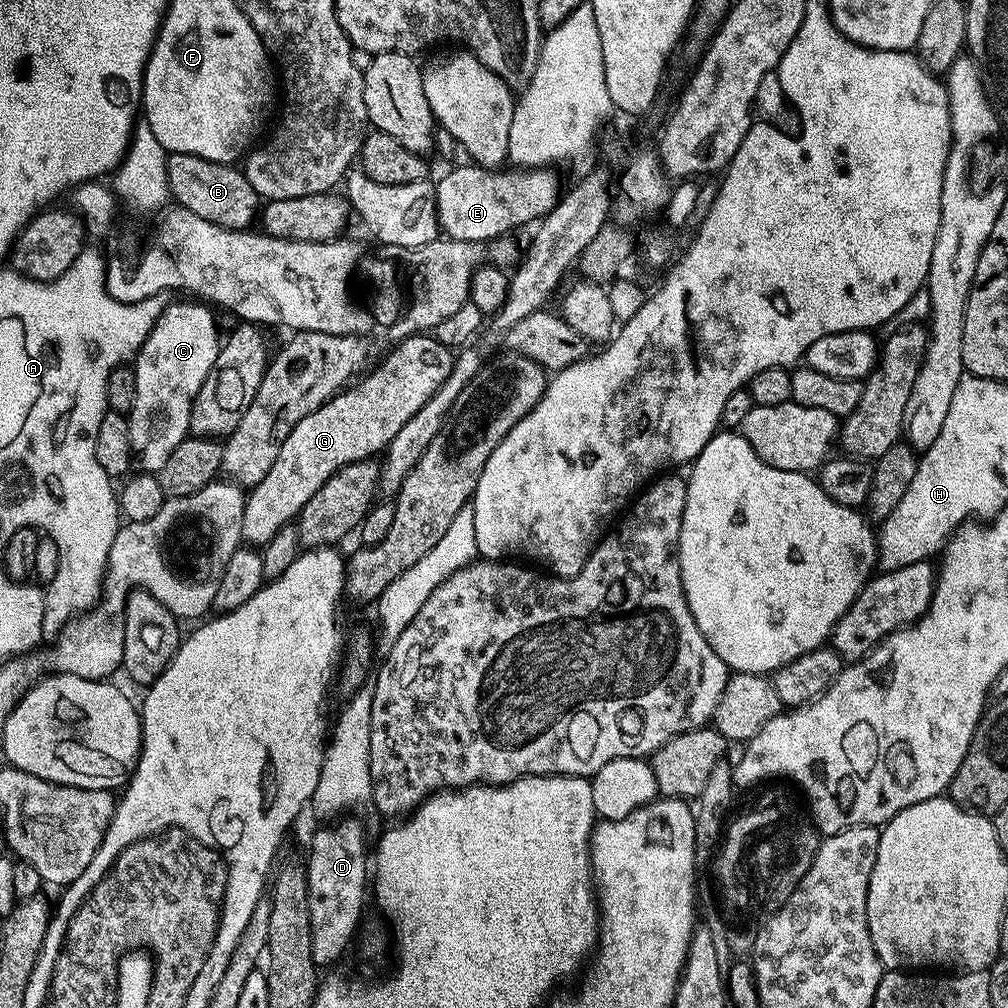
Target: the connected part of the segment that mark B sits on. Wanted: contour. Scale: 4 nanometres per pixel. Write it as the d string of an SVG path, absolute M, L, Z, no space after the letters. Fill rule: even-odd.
M174 152L169 155L166 176L171 199L179 207L198 214L198 218L206 218L206 222L223 228L241 230L251 229L255 220L257 223L262 200L239 167L210 162L194 154Z

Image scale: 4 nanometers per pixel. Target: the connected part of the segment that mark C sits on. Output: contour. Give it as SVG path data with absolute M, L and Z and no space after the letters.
M200 302L192 303L196 304L169 303L134 357L138 395L126 417L131 459L144 474L162 470L170 454L174 454L174 449L189 435L188 423L195 396L210 374L222 345L222 334L220 336L212 317L213 309Z

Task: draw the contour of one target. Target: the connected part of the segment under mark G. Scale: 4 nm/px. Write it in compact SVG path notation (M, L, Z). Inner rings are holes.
M435 335L408 336L393 348L376 372L361 384L353 383L337 392L290 430L278 458L274 458L274 466L262 482L250 489L244 501L242 537L249 545L266 545L282 526L293 523L302 506L342 466L383 453L398 430L439 390L452 368L450 349L436 341Z

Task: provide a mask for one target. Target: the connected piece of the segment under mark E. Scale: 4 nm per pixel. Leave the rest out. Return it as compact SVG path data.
M467 162L435 181L436 217L447 239L484 244L499 240L511 228L535 225L551 214L562 195L560 180L551 167L523 170L487 170Z

